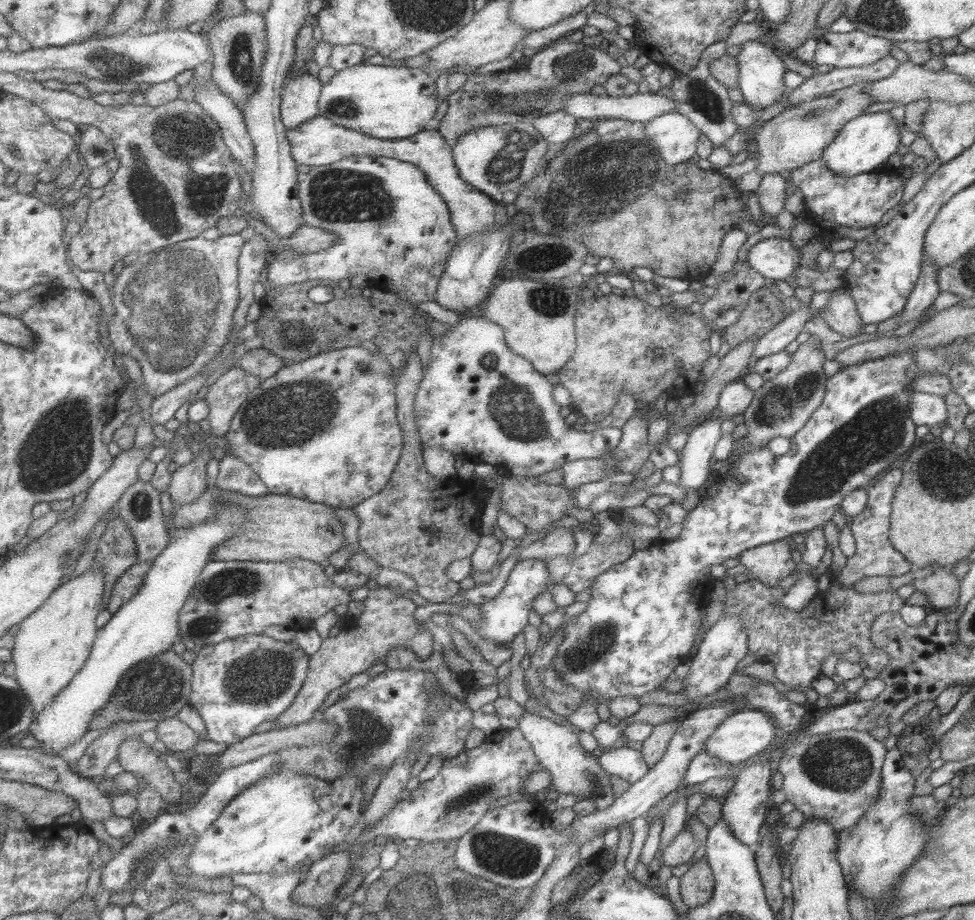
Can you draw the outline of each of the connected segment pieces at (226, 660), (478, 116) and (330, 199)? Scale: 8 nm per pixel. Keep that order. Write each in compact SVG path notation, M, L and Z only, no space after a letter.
M265 634L245 635L224 640L219 644L205 645L192 664L194 680L190 705L200 714L206 725L206 738L228 746L252 736L253 731L263 722L279 719L296 703L308 680L311 655L307 654L297 641L274 640Z
M559 40L557 43L535 53L527 65L514 65L502 72L493 72L485 75L470 75L466 83L454 93L450 93L449 107L446 114L436 126L448 143L453 147L463 135L469 131L485 126L518 123L521 121L534 122L539 116L563 110L565 101L573 93L591 92L594 84L602 85L609 75L619 73L620 65L616 57L601 51L596 46L589 46L579 42Z
M353 155L333 164L310 167L310 171L303 175L300 180L300 197L304 209L304 216L303 219L301 219L302 224L323 228L335 234L338 237L338 242L331 249L325 250L324 252L305 255L303 259L283 261L272 258L268 266L268 280L265 284L266 291L290 286L291 284L314 283L317 280L320 280L321 284L327 284L329 281L350 281L353 280L355 276L361 274L370 280L381 280L381 284L384 284L385 288L389 289L389 291L396 293L401 300L413 304L436 301L441 278L444 276L450 257L461 239L458 237L456 226L452 222L452 213L450 212L448 202L444 200L440 192L437 192L437 189L429 182L425 172L416 164L381 155L378 157Z

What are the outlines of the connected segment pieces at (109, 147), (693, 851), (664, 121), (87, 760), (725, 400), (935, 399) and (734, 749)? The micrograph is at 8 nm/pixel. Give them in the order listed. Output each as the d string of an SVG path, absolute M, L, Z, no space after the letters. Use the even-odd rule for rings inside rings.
M97 126L81 128L77 145L80 151L79 156L85 160L87 171L99 168L101 164L117 158L115 146Z
M684 827L669 842L669 845L663 847L661 860L663 860L663 865L669 866L676 872L679 872L700 854L701 847L697 840L693 840L691 832L689 832L688 828Z
M677 111L651 119L645 132L659 158L667 164L679 164L691 159L700 134L689 119Z
M157 720L120 721L110 726L110 730L95 740L86 754L75 764L75 771L82 776L101 780L107 766L118 758L121 744L127 738L142 736L145 732L156 730Z
M735 380L723 386L717 398L717 413L724 418L740 418L750 400L753 398L754 391L749 389L743 380Z
M913 391L909 395L909 418L915 426L935 426L946 422L947 408L943 397Z
M741 707L739 712L729 715L716 725L713 733L706 738L702 752L716 761L726 763L730 768L763 751L777 736L774 723L767 715L757 710Z

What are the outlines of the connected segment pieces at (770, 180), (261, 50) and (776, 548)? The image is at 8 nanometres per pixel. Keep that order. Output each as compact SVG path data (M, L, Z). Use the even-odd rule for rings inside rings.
M779 173L763 175L757 189L753 192L761 210L775 217L784 208L785 187L788 184L789 181L782 178Z
M248 10L240 16L225 17L214 24L207 37L213 51L211 78L243 111L249 103L249 97L261 86L261 73L269 54L266 14Z
M782 538L773 542L749 548L739 555L738 564L743 564L750 570L750 578L767 587L778 588L779 579L795 572L795 563L791 560L791 546L787 544L790 538Z

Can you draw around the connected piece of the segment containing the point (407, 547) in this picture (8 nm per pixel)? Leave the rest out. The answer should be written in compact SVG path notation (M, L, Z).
M412 352L407 365L401 370L399 383L397 383L398 416L401 427L404 428L405 450L397 464L397 470L393 473L389 484L384 491L376 496L365 500L365 503L354 507L357 515L361 517L361 528L359 528L359 540L361 547L381 566L397 569L405 574L411 575L417 581L418 594L429 600L429 602L447 602L447 599L461 592L461 584L453 582L448 576L448 568L455 560L471 558L481 544L481 516L483 509L491 497L491 489L483 488L476 480L465 481L460 478L445 478L439 480L429 472L424 458L424 441L417 426L417 391L421 388L425 374L423 373L423 362L417 352Z

